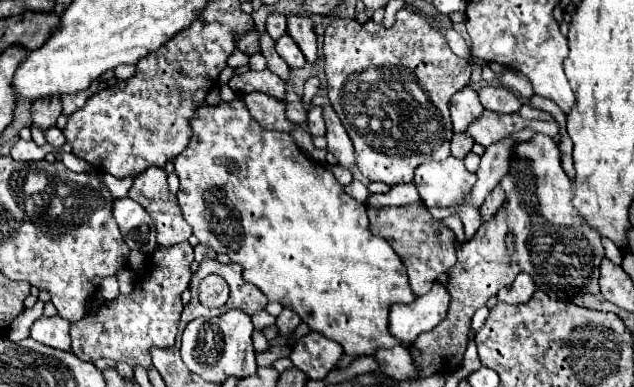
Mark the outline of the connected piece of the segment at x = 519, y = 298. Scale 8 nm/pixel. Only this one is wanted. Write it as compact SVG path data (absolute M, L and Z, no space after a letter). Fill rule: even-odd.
M520 273L510 287L506 287L498 293L498 299L518 305L518 303L526 303L532 297L532 293L534 293L534 283L532 283L530 275Z

